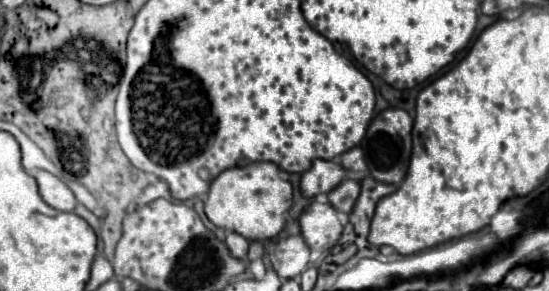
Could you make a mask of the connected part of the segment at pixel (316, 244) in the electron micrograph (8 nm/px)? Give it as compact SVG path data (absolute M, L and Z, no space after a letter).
M312 201L298 217L298 223L300 233L312 251L322 251L334 245L342 235L342 223L338 221L336 209L330 207L330 203L322 205Z

